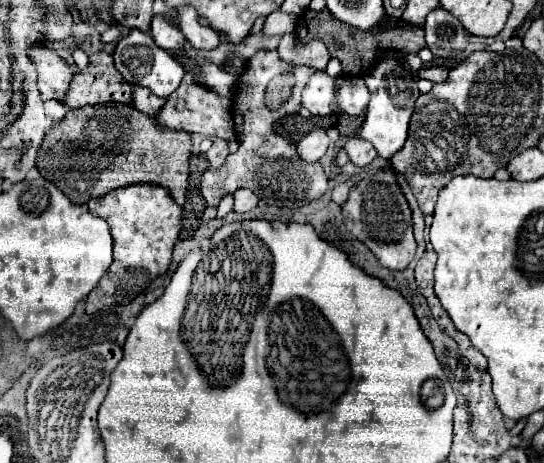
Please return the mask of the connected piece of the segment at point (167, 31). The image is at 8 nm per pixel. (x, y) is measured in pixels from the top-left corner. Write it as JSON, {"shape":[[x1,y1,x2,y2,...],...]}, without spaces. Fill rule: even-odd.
{"shape":[[155,16,151,22,151,36,155,44,167,52,177,52,185,44,185,36,181,30,171,26,163,16]]}

